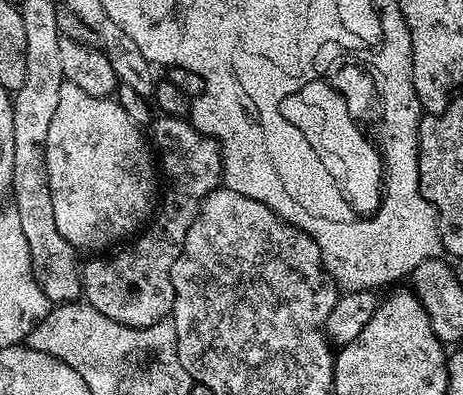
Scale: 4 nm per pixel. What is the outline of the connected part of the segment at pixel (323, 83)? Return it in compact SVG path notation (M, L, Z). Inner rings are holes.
M334 72L334 80L326 78L326 80L316 80L316 82L310 82L310 84L304 84L308 86L306 90L300 90L300 92L292 92L292 94L286 94L278 104L278 112L276 116L288 116L294 124L298 124L302 128L302 132L306 134L304 138L310 138L310 142L314 144L314 148L318 150L318 154L322 156L322 160L326 162L326 166L330 168L330 160L334 156L334 164L340 166L336 168L336 172L340 172L342 176L342 190L338 190L340 198L344 200L344 204L348 206L348 210L352 212L354 218L362 220L362 223L372 222L374 217L377 217L378 214L382 214L382 208L386 204L386 198L390 195L390 188L384 188L384 170L382 170L382 157L380 157L380 152L378 151L377 145L372 141L371 135L370 138L368 135L362 131L362 126L360 123L359 115L354 113L354 109L348 104L348 98L346 94L342 92L342 88L338 86L338 76L342 72ZM332 86L338 86L334 92L330 90Z

